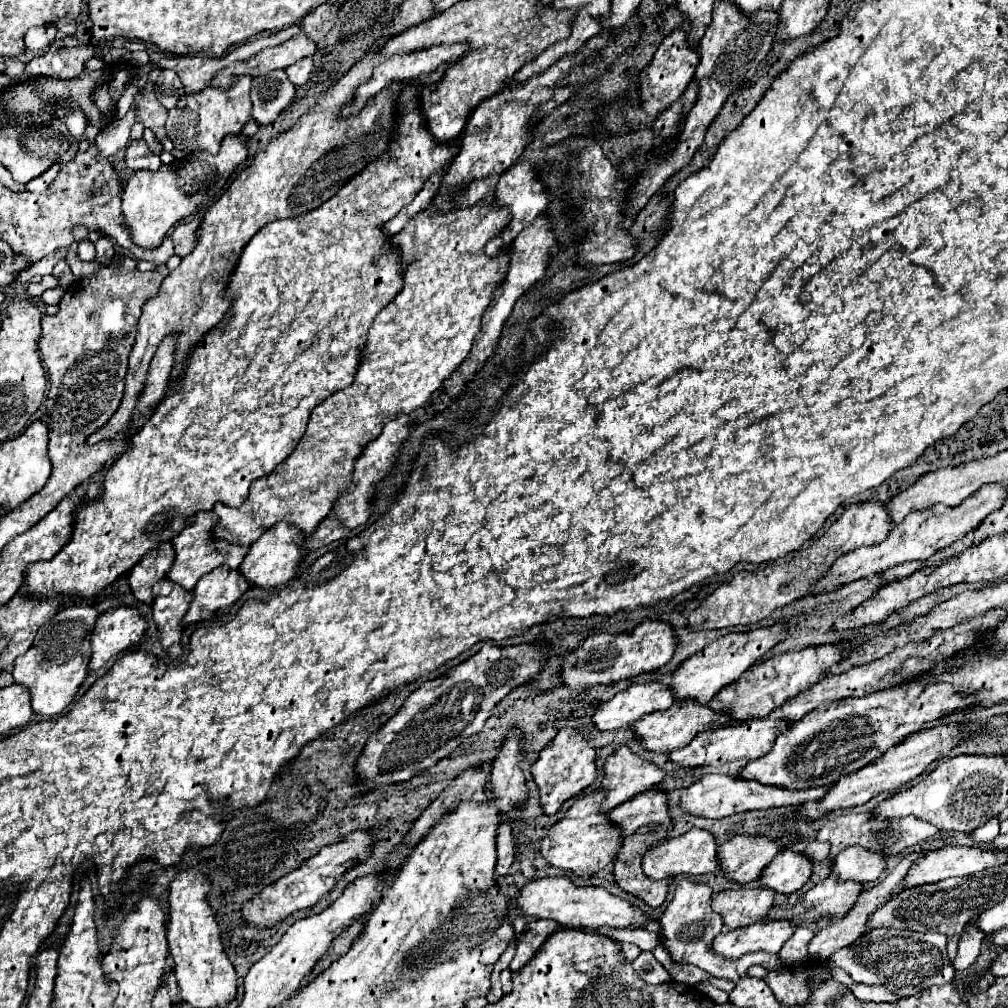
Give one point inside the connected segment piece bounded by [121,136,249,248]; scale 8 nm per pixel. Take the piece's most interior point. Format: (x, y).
(152, 202)

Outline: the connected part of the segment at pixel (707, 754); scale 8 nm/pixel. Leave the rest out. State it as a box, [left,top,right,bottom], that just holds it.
[669,718,793,768]

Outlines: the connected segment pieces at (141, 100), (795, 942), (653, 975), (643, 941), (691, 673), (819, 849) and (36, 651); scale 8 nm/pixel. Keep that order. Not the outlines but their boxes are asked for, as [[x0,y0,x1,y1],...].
[[135,92,167,140],[779,926,813,964],[633,952,669,984],[597,928,663,950],[669,622,789,702],[805,840,829,862],[13,606,99,716]]

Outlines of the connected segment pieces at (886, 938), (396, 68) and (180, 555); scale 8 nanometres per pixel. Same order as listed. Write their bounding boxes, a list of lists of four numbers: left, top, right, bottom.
[[829,928,955,998],[347,44,463,114],[165,512,249,592]]

